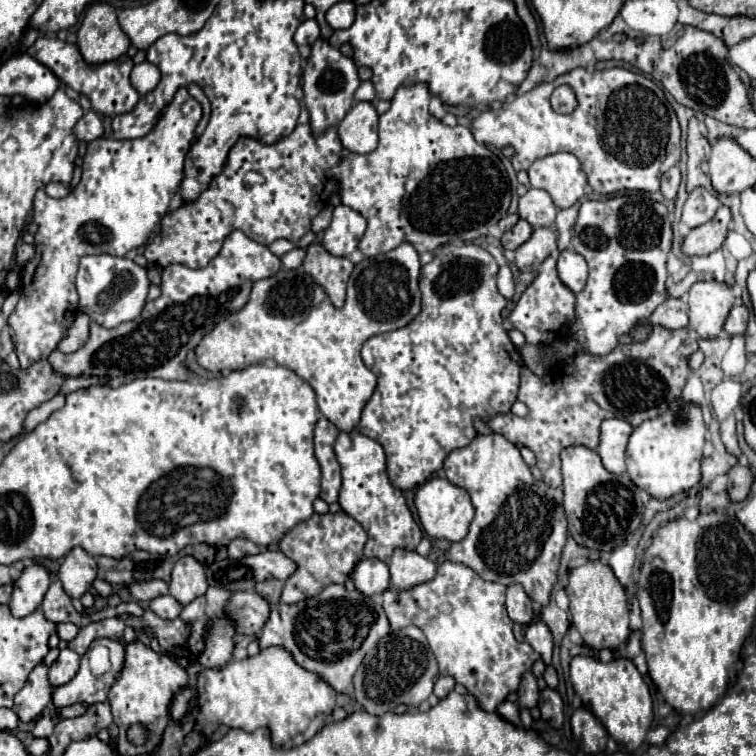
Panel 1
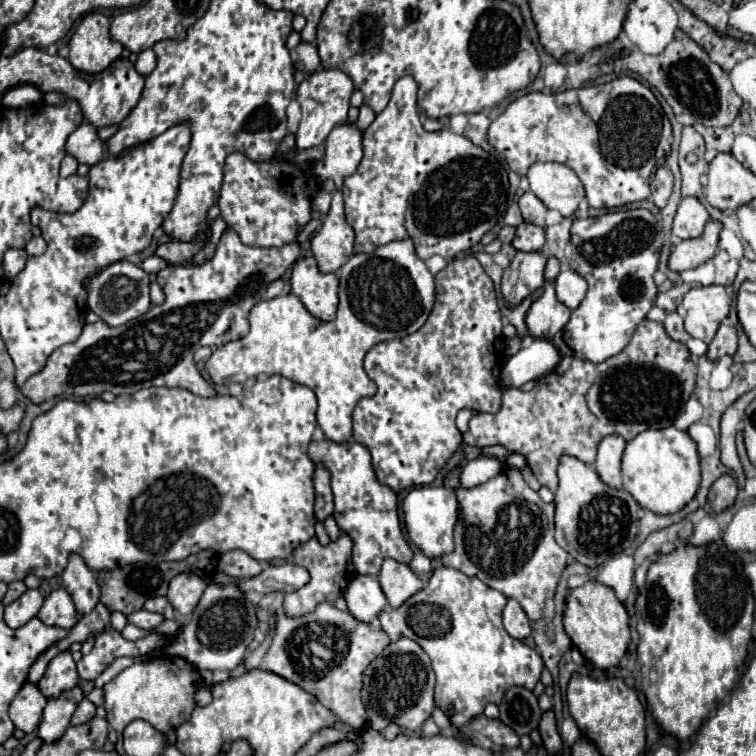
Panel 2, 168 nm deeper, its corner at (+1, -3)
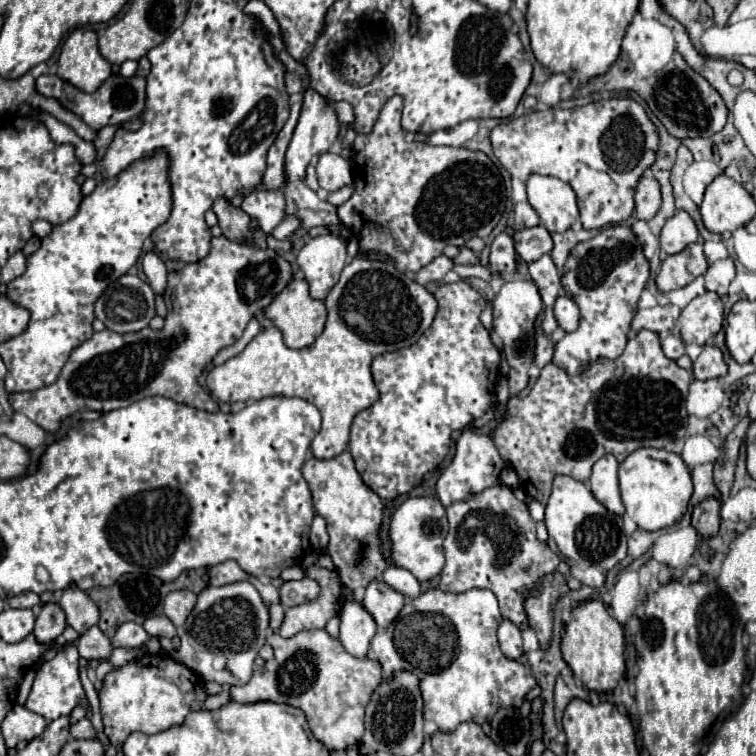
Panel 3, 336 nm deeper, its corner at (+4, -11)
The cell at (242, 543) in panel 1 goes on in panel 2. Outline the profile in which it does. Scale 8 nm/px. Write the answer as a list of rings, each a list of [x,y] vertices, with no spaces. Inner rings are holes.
[[[230,550],[220,556],[218,572],[232,576],[232,578],[254,578],[262,572],[262,564],[254,558],[250,558],[246,552]]]

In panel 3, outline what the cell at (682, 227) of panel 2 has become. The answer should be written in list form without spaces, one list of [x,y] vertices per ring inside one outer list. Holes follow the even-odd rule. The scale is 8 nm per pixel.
[[[677,212],[661,230],[661,250],[665,254],[677,254],[685,246],[697,242],[699,232],[693,218],[687,212]]]

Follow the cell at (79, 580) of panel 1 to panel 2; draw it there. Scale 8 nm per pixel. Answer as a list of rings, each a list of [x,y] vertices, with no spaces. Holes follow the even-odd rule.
[[[70,554],[70,562],[62,572],[68,594],[76,604],[78,614],[88,614],[100,600],[100,588],[96,584],[94,572],[84,564],[78,554]]]

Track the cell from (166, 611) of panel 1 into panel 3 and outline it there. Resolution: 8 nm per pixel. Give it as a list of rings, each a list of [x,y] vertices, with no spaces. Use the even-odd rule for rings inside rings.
[[[125,622],[119,626],[117,634],[113,636],[113,646],[125,646],[125,648],[135,648],[135,646],[143,646],[149,640],[149,634],[145,632],[145,628],[141,624],[133,624],[133,622]]]

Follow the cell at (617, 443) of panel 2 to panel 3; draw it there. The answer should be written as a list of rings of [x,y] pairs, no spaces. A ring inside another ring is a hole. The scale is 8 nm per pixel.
[[[605,454],[603,458],[599,458],[593,466],[593,474],[589,478],[591,484],[591,492],[593,496],[611,512],[615,514],[623,514],[623,502],[619,496],[619,482],[617,482],[617,468],[619,462],[615,460],[613,454]]]

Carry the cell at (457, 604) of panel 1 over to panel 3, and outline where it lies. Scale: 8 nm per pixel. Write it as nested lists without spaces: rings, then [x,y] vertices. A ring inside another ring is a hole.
[[[429,588],[421,596],[409,600],[391,626],[377,630],[367,656],[379,660],[387,676],[391,676],[393,670],[411,670],[419,676],[425,702],[425,720],[435,722],[441,732],[453,732],[461,722],[469,720],[477,724],[491,722],[493,714],[501,706],[521,706],[525,696],[537,684],[527,664],[509,660],[501,652],[497,644],[497,626],[501,620],[503,616],[499,612],[497,598],[489,590],[473,588],[461,594],[447,594],[439,588]]]

